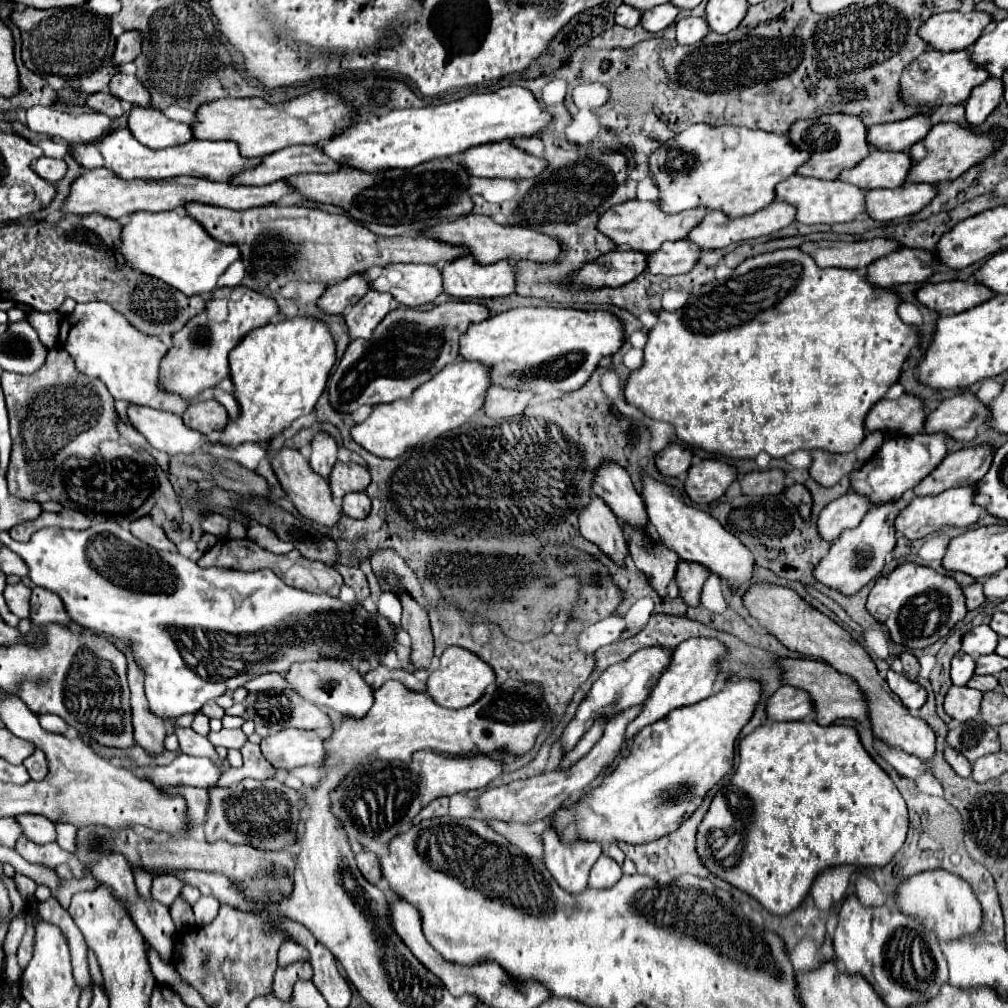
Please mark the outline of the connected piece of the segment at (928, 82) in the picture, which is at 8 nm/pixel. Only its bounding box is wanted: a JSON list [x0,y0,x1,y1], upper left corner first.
[902,49,988,105]

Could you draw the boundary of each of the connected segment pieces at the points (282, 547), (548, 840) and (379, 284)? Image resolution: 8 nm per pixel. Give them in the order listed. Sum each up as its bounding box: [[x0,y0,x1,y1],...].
[[248,525,294,553],[544,827,602,895],[372,263,442,305]]

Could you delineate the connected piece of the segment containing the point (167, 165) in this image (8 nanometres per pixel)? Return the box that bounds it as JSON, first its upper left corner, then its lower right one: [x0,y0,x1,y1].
[72,129,262,181]

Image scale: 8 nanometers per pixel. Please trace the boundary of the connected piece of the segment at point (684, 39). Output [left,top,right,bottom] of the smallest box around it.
[676,17,708,45]

